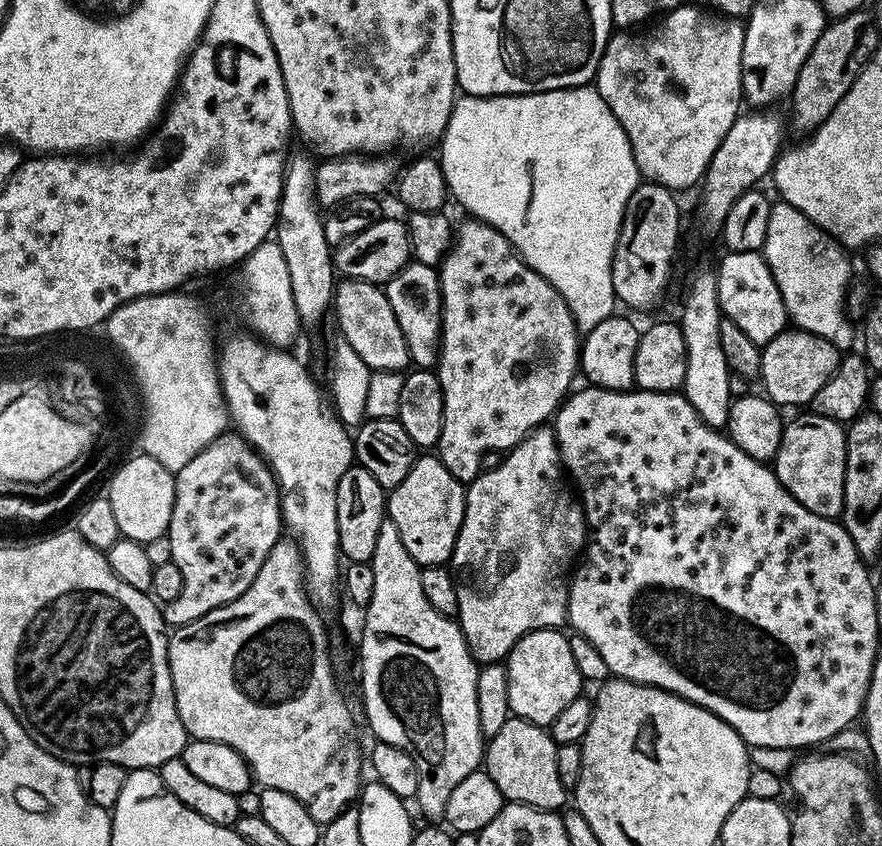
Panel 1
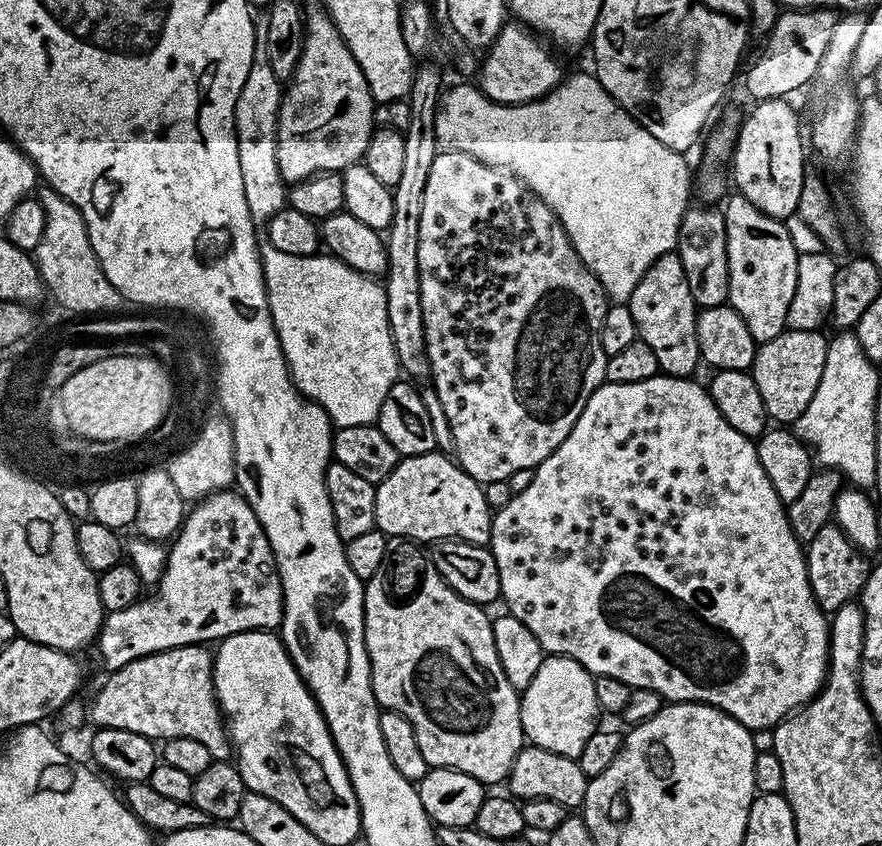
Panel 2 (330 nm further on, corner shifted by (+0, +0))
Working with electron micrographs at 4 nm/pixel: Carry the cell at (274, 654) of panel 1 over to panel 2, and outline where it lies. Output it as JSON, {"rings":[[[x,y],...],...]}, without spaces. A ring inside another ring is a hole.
{"rings":[[[199,644],[138,658],[107,677],[109,680],[92,700],[92,708],[90,704],[90,720],[96,728],[134,730],[134,734],[142,734],[153,742],[194,738],[210,750],[213,760],[228,760],[228,729],[212,689],[213,659],[213,653]]]}

